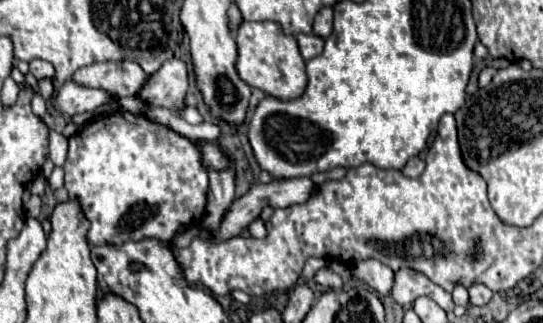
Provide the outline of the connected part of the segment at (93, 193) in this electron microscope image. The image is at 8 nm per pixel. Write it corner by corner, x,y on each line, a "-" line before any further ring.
121,110
91,120
69,138
69,154
63,168
67,194
79,202
81,214
91,224
87,232
91,246
121,246
123,242
141,242
143,238
159,238
159,242
169,244
181,226
195,226
205,214
207,170
199,162
199,150
195,150
191,140
145,116

